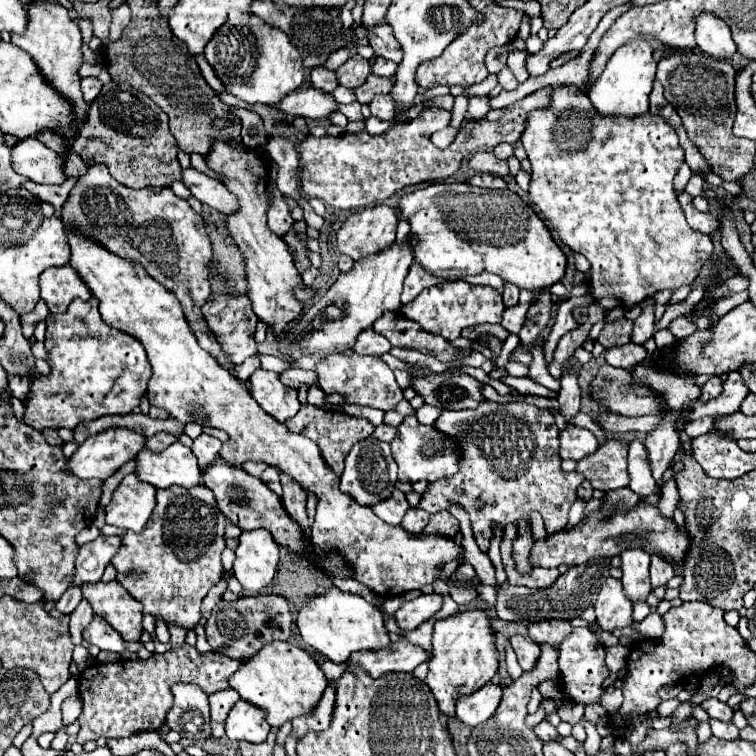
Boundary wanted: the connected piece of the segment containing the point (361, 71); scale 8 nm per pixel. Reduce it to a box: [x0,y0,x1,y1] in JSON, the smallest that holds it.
[335,54,371,88]

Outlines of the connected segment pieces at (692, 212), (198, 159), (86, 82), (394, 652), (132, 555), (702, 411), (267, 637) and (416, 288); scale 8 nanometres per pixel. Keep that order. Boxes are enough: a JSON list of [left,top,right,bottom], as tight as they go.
[[678,194,719,234],[190,153,221,180],[81,76,101,104],[347,640,427,678],[113,486,227,630],[691,372,749,418],[205,594,293,660],[401,262,435,304]]

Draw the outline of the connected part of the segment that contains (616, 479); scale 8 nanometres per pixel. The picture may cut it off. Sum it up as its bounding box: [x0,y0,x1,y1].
[575,440,629,492]

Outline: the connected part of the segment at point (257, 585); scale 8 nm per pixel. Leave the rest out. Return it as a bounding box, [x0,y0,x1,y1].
[233,530,279,590]

